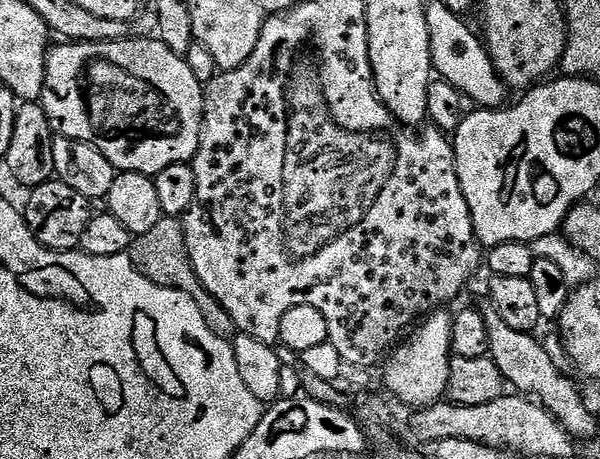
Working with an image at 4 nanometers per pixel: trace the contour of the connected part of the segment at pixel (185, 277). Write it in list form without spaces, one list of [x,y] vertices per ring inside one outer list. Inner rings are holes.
[[[163,216],[160,222],[156,222],[156,226],[152,226],[152,230],[148,230],[148,234],[140,234],[131,239],[128,255],[136,271],[144,278],[148,278],[148,282],[156,282],[156,286],[187,292],[196,302],[196,306],[200,306],[204,322],[208,322],[208,326],[220,338],[230,340],[235,335],[236,329],[232,318],[228,318],[228,310],[224,310],[224,306],[220,306],[220,302],[212,298],[212,294],[202,285],[192,266],[186,245],[186,229],[181,219]]]

